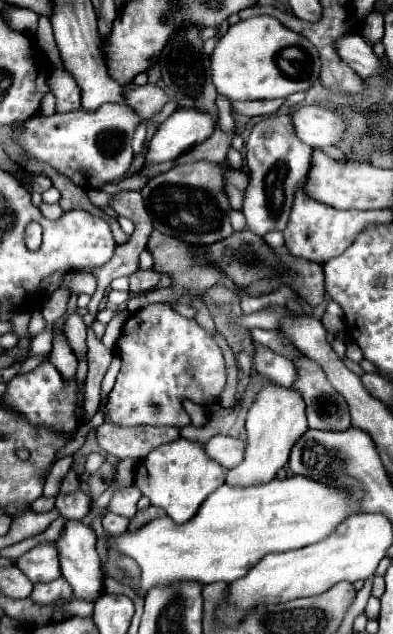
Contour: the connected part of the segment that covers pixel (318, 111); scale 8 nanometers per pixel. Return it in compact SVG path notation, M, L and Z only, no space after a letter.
M304 105L294 111L294 127L298 137L312 149L332 147L342 141L346 119L334 115L330 109L320 105Z

